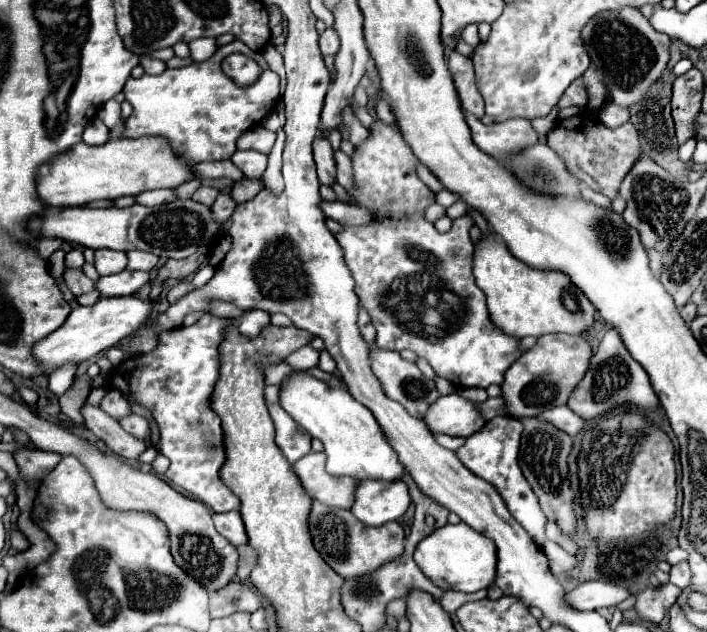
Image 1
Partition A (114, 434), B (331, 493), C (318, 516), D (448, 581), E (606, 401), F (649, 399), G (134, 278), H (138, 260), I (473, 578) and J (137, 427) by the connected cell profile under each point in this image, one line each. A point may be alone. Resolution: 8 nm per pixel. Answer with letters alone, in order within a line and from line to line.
A
B
C
D I
E F
G
H
J

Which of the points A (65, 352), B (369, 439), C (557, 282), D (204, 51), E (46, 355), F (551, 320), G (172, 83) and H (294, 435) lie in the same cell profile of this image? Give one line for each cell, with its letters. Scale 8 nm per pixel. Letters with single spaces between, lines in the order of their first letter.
A E
B
C F
D
G
H

